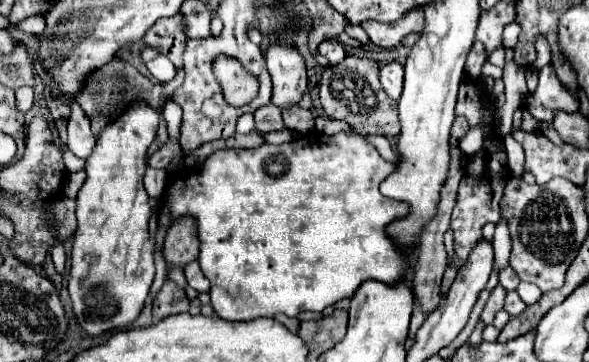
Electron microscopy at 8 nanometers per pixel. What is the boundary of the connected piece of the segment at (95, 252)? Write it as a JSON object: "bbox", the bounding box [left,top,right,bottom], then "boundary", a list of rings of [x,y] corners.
{"bbox":[68,105,160,337],"boundary":[[[148,105],[128,109],[120,121],[102,129],[92,157],[86,161],[86,183],[76,197],[78,231],[70,259],[68,291],[74,315],[90,337],[132,323],[148,297],[154,279],[154,237],[158,215],[148,205],[142,185],[146,149],[156,137],[160,115]]]}

